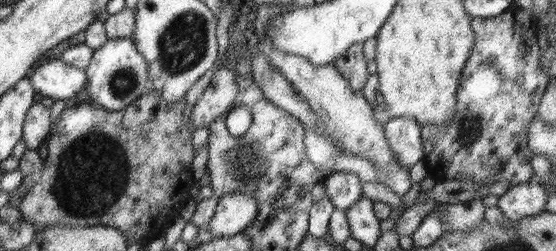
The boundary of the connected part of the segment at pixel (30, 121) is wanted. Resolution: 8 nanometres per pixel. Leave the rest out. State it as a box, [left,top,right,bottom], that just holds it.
[22,103,51,151]

